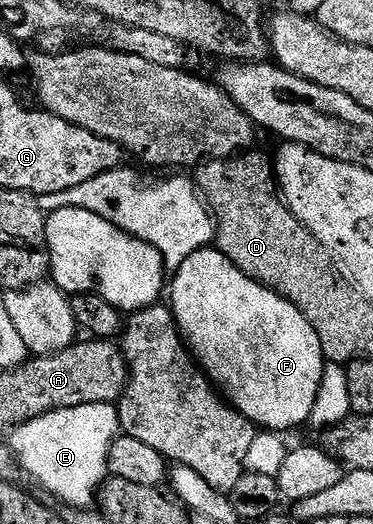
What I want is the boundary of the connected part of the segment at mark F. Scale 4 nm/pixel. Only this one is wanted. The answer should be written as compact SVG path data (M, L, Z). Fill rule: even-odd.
M206 248L187 256L187 260L183 260L181 267L172 275L171 290L172 286L171 309L177 318L177 327L181 330L194 359L205 371L209 381L224 395L229 405L236 408L244 418L250 418L254 426L264 428L269 432L286 432L285 430L293 430L296 426L306 425L315 408L315 396L319 396L319 384L323 380L323 372L327 363L323 348L319 344L319 336L315 332L315 328L311 328L311 324L303 316L303 312L299 312L299 308L295 308L295 304L291 304L282 294L276 294L273 290L266 288L263 283L251 280L216 248Z

